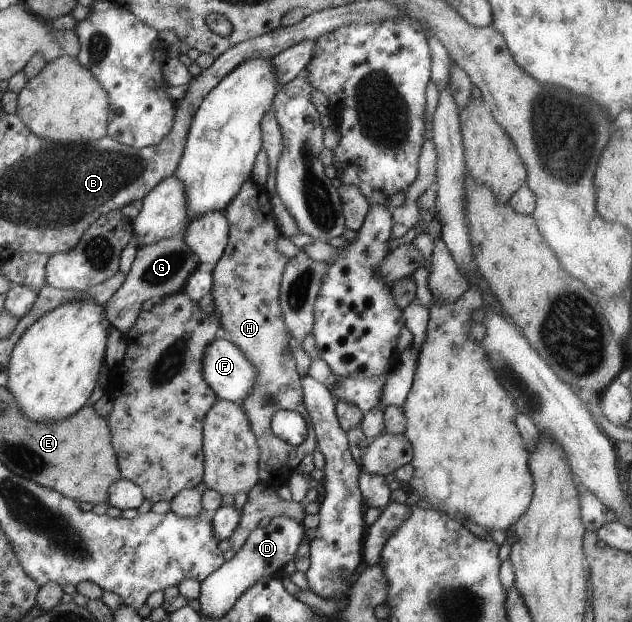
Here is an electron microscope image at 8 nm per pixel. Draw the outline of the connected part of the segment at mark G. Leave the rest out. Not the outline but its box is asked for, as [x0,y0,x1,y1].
[103,236,198,335]

